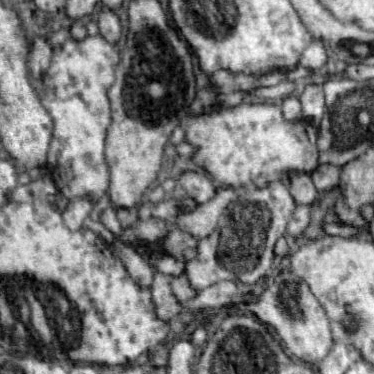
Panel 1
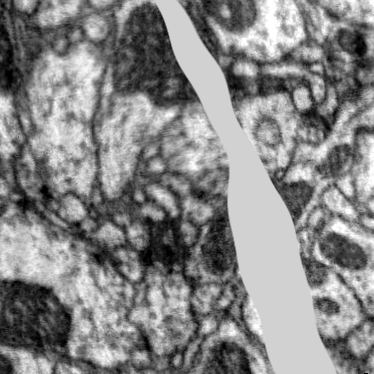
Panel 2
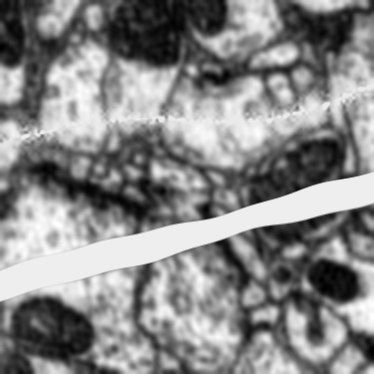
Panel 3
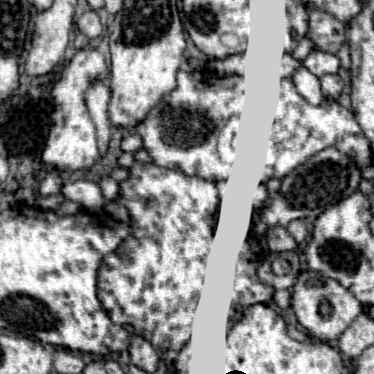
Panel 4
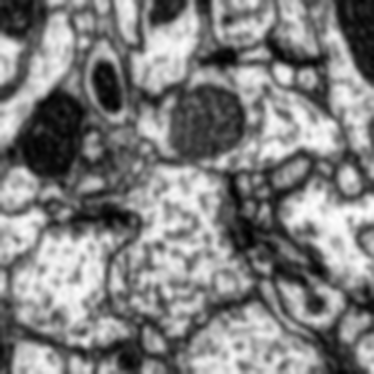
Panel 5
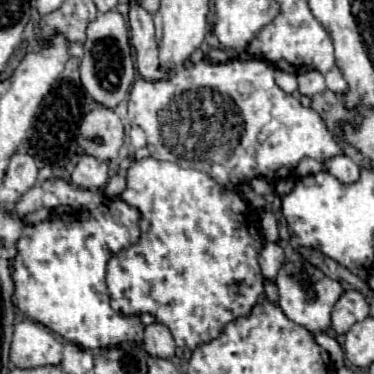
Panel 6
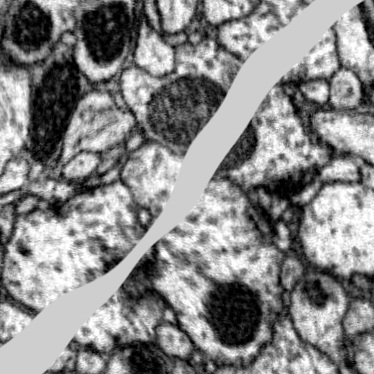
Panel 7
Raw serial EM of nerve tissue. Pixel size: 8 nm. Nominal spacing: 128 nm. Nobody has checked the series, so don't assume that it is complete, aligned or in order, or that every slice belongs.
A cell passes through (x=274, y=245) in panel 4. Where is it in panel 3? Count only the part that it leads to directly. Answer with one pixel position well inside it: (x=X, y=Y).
(x=225, y=197)

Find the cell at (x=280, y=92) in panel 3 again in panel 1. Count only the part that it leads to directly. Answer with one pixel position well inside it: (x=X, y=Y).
(x=292, y=109)

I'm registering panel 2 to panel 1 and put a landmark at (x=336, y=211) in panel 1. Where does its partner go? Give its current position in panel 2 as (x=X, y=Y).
(x=350, y=205)

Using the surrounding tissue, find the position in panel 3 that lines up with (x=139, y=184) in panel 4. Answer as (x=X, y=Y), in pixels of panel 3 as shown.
(x=145, y=166)

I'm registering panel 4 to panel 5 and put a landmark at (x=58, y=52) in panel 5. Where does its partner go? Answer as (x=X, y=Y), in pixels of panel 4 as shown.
(x=46, y=52)

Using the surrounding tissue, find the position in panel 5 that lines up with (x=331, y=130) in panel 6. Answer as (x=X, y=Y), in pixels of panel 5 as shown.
(x=327, y=127)

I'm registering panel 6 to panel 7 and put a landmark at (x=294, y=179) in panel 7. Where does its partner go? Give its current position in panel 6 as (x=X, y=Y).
(x=283, y=169)

